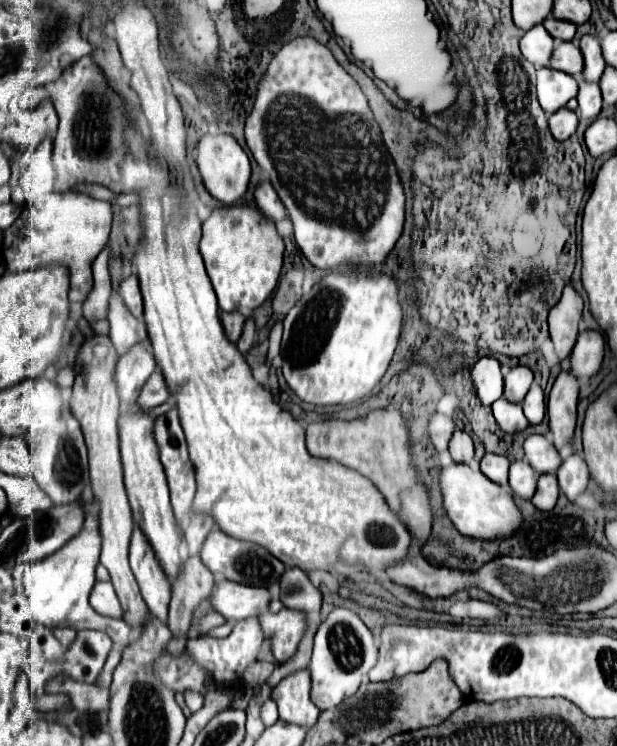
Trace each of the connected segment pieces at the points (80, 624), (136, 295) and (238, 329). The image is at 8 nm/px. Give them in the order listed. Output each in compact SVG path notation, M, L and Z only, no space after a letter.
M84 500L84 524L82 530L68 540L60 550L54 554L46 556L38 564L34 564L26 576L26 582L30 584L30 594L28 596L38 596L38 612L40 612L40 624L54 628L54 626L70 626L70 628L100 628L106 630L108 636L112 636L114 644L128 646L132 640L132 626L128 626L124 620L108 618L98 614L90 604L88 604L88 594L90 588L94 586L96 578L96 566L100 558L100 548L102 548L102 538L100 538L100 522L98 522L98 506L96 500Z
M132 274L128 276L126 280L122 280L120 284L120 292L124 296L124 302L128 302L128 308L130 312L136 316L136 318L142 318L142 294L140 294L140 284L138 284L138 276Z
M220 312L220 322L224 328L224 334L230 342L238 342L244 326L244 316L240 312Z

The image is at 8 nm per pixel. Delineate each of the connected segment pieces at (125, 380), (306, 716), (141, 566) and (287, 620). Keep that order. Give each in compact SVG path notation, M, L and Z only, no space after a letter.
M142 340L134 348L130 348L124 356L120 356L116 366L116 384L120 400L132 404L154 370L156 360L152 356L150 340Z
M308 668L292 672L272 692L272 700L278 704L280 718L288 724L300 724L312 728L316 724L320 710L310 700L310 672Z
M136 522L130 538L130 568L136 576L140 594L148 610L162 622L166 622L170 602L170 582L166 580L152 546L148 544L146 536L140 532Z
M282 608L278 614L264 612L258 616L264 640L270 642L270 650L278 664L286 662L298 648L306 630L306 614L298 610Z

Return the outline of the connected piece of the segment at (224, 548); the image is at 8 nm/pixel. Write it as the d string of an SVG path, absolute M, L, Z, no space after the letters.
M214 528L208 538L204 540L204 546L200 550L200 558L202 562L214 572L224 576L226 580L234 580L240 584L248 584L248 586L264 586L274 590L278 584L278 578L284 572L284 564L274 558L266 548L246 542L246 540L236 540L232 536L228 536L226 532L222 532L220 528Z

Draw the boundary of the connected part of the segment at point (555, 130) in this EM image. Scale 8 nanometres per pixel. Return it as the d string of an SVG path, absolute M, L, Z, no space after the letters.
M560 108L558 112L554 112L550 118L550 132L556 140L568 140L574 132L576 132L576 126L578 126L578 116L568 110L568 108Z

